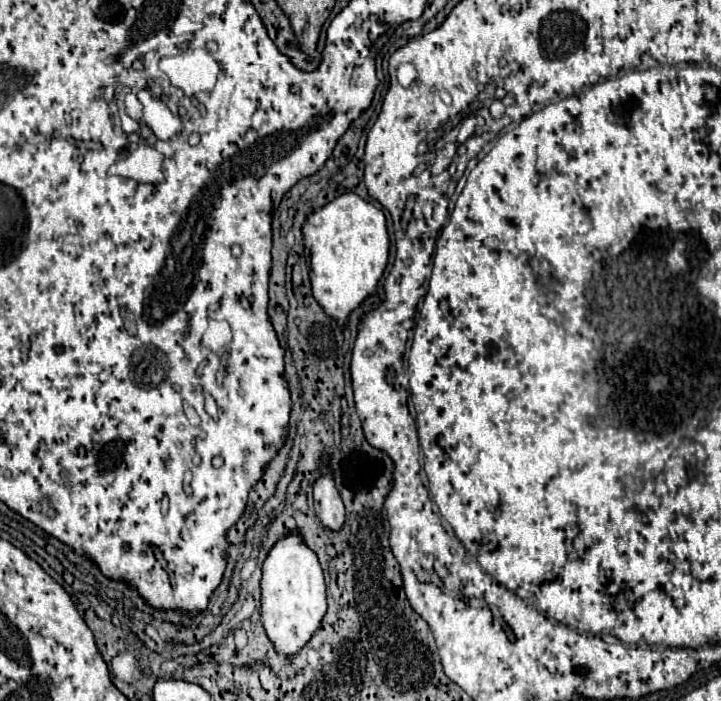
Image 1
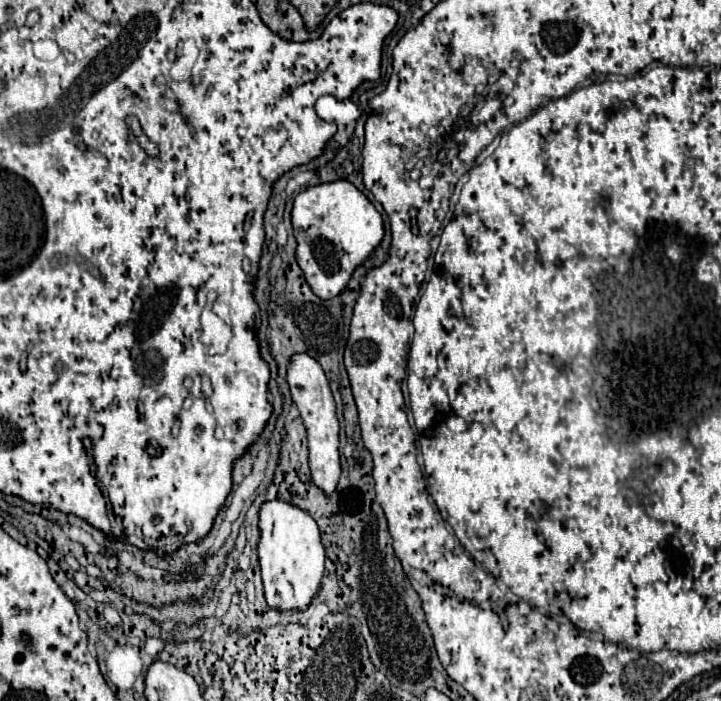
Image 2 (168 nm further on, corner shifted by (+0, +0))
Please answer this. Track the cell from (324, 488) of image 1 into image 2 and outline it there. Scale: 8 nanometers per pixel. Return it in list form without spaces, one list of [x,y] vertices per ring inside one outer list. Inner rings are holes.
[[[294,353],[288,363],[286,371],[286,383],[292,395],[292,401],[296,403],[300,417],[304,421],[304,427],[308,431],[308,449],[310,449],[310,471],[312,481],[324,491],[332,493],[336,489],[338,477],[340,477],[340,459],[338,459],[338,419],[336,419],[336,405],[328,387],[328,379],[320,367],[320,363],[310,357],[308,353]]]

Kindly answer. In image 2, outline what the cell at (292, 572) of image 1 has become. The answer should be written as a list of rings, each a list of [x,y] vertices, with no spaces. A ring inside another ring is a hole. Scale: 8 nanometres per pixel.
[[[272,499],[262,503],[258,527],[258,559],[268,605],[276,609],[304,609],[320,589],[320,579],[324,575],[324,545],[316,521],[308,511],[294,503]]]

